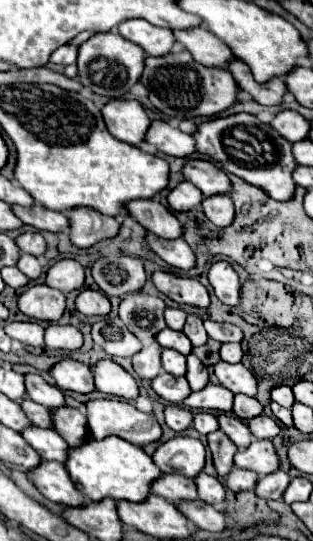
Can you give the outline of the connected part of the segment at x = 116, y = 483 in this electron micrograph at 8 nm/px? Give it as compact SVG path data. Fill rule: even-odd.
M108 436L104 440L86 438L80 446L68 448L68 458L64 466L78 492L86 500L102 500L110 496L114 500L142 502L150 494L150 484L162 476L160 468L140 446L134 446L118 436Z

